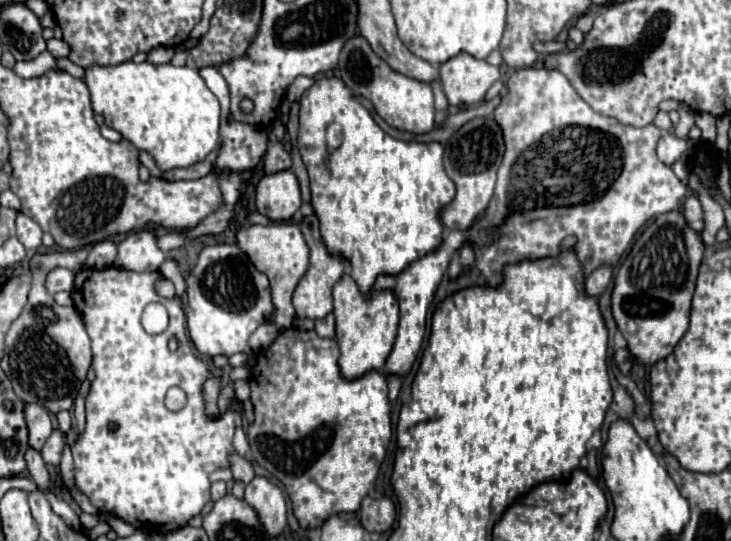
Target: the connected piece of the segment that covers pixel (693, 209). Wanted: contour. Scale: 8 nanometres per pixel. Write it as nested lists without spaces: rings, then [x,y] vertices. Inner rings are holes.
[[[688,195],[688,197],[686,197],[682,211],[684,211],[686,219],[688,219],[688,225],[690,225],[694,231],[702,231],[702,229],[704,229],[702,207],[700,207],[700,201],[698,201],[694,195]]]

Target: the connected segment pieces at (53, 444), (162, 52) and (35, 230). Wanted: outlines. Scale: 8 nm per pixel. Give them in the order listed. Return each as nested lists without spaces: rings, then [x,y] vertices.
[[[54,429],[52,435],[48,437],[46,445],[42,447],[42,457],[48,465],[58,465],[60,463],[60,457],[62,457],[62,449],[64,449],[64,443],[66,443],[66,433],[62,433],[60,429]]]
[[[158,47],[158,49],[148,53],[148,61],[156,63],[156,65],[158,63],[168,63],[174,57],[174,53],[176,53],[176,49],[172,49],[172,47]]]
[[[22,213],[16,217],[16,237],[28,251],[34,251],[42,245],[42,229]]]

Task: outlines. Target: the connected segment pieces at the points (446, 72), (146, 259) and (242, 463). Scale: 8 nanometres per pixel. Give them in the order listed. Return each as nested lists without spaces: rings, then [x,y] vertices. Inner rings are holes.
[[[458,53],[456,57],[444,61],[438,71],[450,105],[480,103],[490,85],[500,79],[498,67],[468,53]]]
[[[142,229],[130,233],[118,245],[118,257],[114,261],[116,267],[130,271],[154,271],[160,269],[164,261],[164,253],[158,247],[158,237],[154,229]]]
[[[232,455],[230,457],[230,463],[232,463],[232,473],[234,473],[234,479],[236,481],[244,481],[244,483],[250,483],[252,481],[254,467],[252,467],[252,463],[246,457]]]

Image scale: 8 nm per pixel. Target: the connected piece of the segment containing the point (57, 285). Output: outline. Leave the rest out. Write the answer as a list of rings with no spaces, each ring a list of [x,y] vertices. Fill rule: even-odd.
[[[56,267],[46,277],[46,289],[50,295],[58,291],[72,291],[72,287],[74,287],[74,273],[70,269]]]

